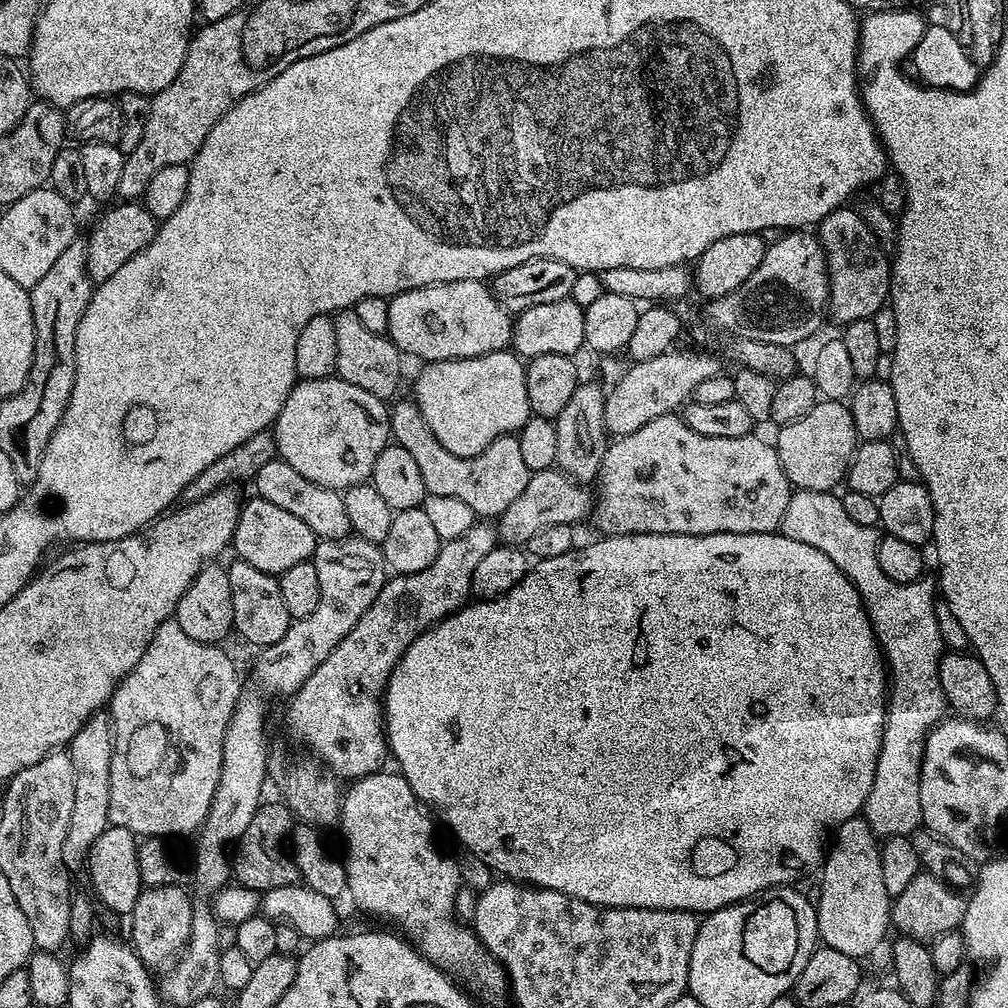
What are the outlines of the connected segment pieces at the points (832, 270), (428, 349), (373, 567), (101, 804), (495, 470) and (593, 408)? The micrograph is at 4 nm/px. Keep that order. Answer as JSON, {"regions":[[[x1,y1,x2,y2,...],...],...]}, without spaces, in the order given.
{"regions":[[[845,206,843,208,836,208,830,214,826,214,826,218,820,221,818,225,818,239,822,247,824,247,824,257,828,263,828,306,827,311,837,320,840,326,849,324,850,322,858,322,859,320,871,320,876,315,879,308,885,307,889,303,890,293,892,290,892,265,890,263,890,256,882,250,878,240,874,236,872,230,867,225,867,219,864,216,860,217,858,213,852,209,852,206]],[[455,280,449,284,427,284,414,290,400,292,388,300,390,322,386,333,389,340,405,357,417,356,420,362,437,360,465,360,505,351,512,342,513,317,501,304,489,285,483,280]],[[349,534,337,540,320,540,312,551,312,565,318,570,318,579,322,595,318,607,310,618,293,620,286,634,278,642,267,645,252,668,256,684,268,696,291,698,296,691,330,658,330,650,354,630,358,618,370,610,370,602,378,598,382,586,386,583,386,565,379,544,371,544,362,537]],[[97,714,88,719,74,734,74,738,67,745,66,751,70,762,74,766,74,810,70,814,70,826,66,830,66,842,62,842,62,862,69,873,85,867,88,851,94,842,98,842,99,836,110,826,108,815,110,814,110,762,112,761,112,721,107,715]],[[411,399,399,400,390,408,390,432,395,443,402,445,413,456,422,474,427,495,443,494,445,498,459,498,461,502,466,502,466,506,470,506,470,510,476,512,477,517,498,518,506,510,506,506,510,506,510,502,514,502,514,498,518,498,518,494,526,490,530,473,515,435,498,437,477,456,450,454,450,450,446,450,446,446,442,446,442,442,434,438,415,402]],[[577,384,570,402,562,409,562,414,554,417,558,430,558,458,555,467,567,476,581,482,595,481,600,474,602,458,610,443,610,433,604,417,605,389,596,384]]]}

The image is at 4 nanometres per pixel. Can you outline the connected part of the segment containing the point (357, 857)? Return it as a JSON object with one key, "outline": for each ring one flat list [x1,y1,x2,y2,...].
{"outline":[[381,770,378,772,371,772,369,776,361,776,355,781,356,784,352,789,345,791,342,796,342,805,340,808,340,823,338,825,339,831,344,831,344,844,348,847,348,856,343,857,344,869,348,875,348,890,347,895,352,896,352,900,364,912,377,912,380,916,385,916,388,920,393,920,396,924,401,924,404,928,409,928,406,933,407,939,411,941,417,952,425,956,430,963,438,966,442,971,448,973,449,976,455,978,457,981,465,982,464,980,473,980,476,983,476,988,480,992,485,992,488,996,496,996,500,991,505,991,506,988,506,973,502,965,491,956,484,945,481,944,475,931,467,923,461,922,454,915,455,913,455,896,462,887,460,882,460,869,457,861,452,860,448,856,443,856,442,853,436,849,436,844,432,841,432,820,429,809,421,804,420,799,414,794,414,790,410,790,410,782,406,782,406,778,401,776,399,771]]}

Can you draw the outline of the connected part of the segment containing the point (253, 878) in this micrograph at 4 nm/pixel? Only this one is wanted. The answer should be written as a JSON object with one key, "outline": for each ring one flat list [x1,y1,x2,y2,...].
{"outline":[[261,803,250,826,246,826,239,840,235,841,234,851,230,856,230,872,235,883,261,894,274,890,278,886,290,886,297,883,300,880,300,872,286,847,293,827,292,809,287,804]]}

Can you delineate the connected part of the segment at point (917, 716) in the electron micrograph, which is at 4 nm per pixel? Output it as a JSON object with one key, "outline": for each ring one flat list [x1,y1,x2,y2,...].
{"outline":[[793,491,790,502,786,502,786,514,782,514,779,531,786,538,794,538,794,542,806,542,806,546,822,550,822,554,826,554,826,558,830,558,830,562,834,562,834,566,838,566,838,570,842,570,842,574,846,574,860,592,890,673,882,750,878,754,874,786,870,786,863,815,868,818,900,816,899,835,911,837,921,827,924,818,920,801,924,747,929,732,940,723,946,712,940,681,940,658,946,649,942,634,938,634,937,589,928,578,915,584,886,578,882,566,878,566,881,533,876,528,852,521,842,506,840,496,832,492]]}

